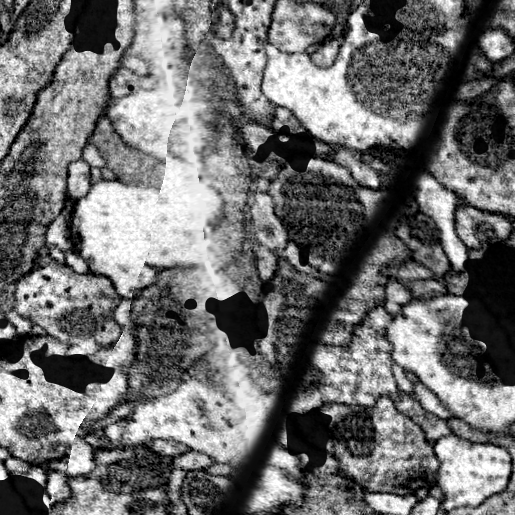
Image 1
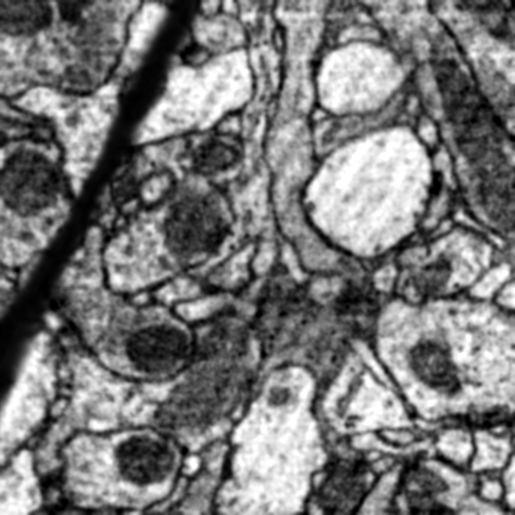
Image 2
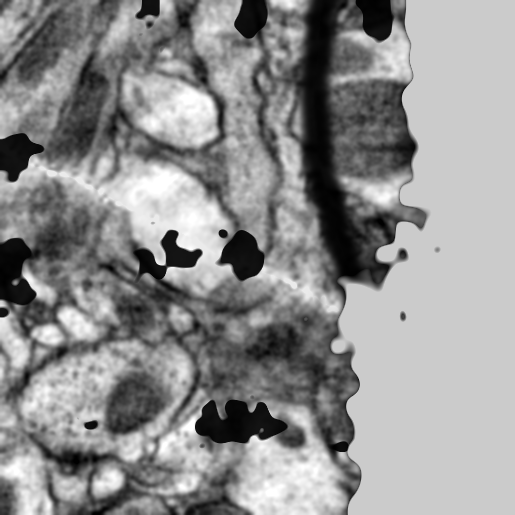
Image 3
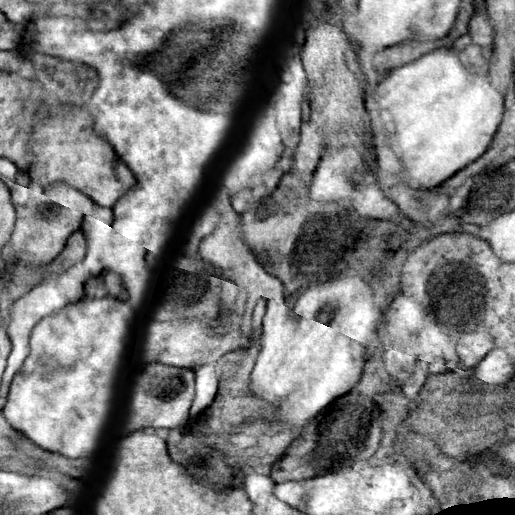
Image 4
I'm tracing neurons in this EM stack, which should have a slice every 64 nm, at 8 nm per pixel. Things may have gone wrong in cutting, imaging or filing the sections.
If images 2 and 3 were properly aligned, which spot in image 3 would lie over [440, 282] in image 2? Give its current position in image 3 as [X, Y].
[127, 323]

